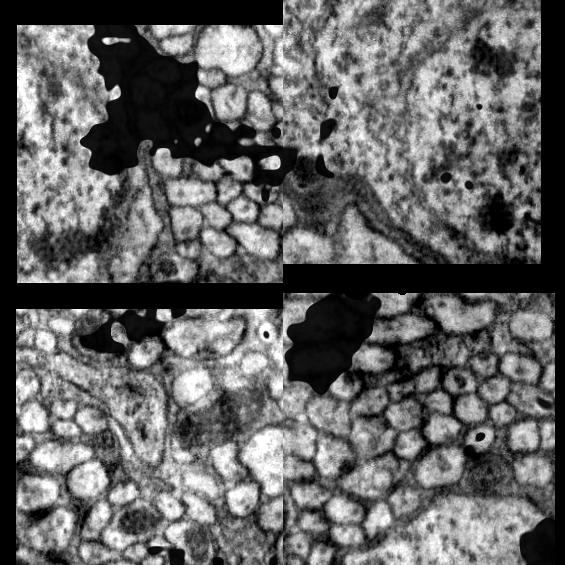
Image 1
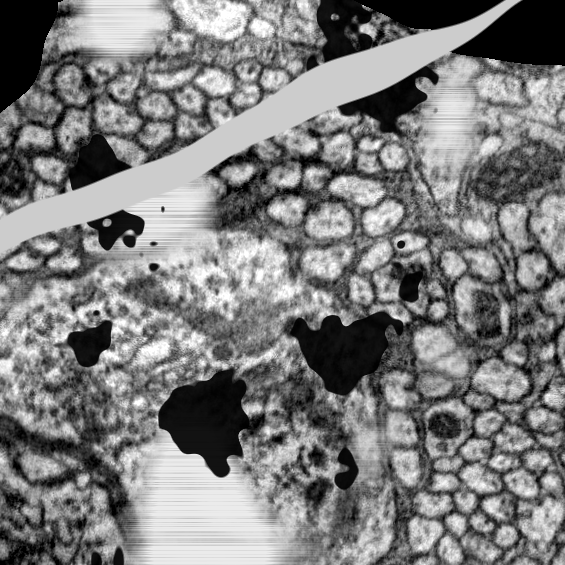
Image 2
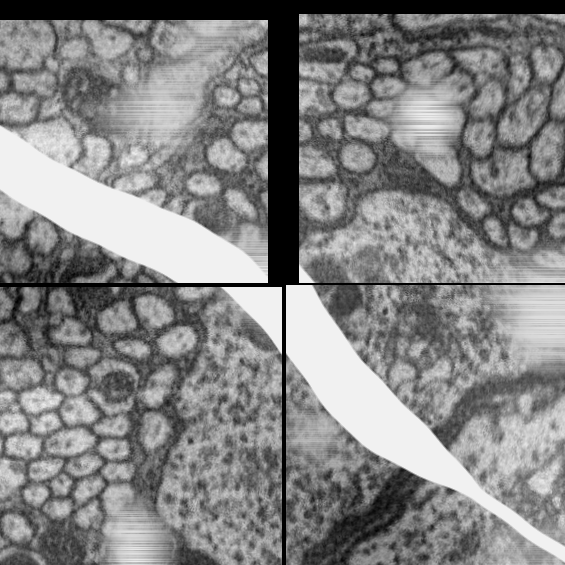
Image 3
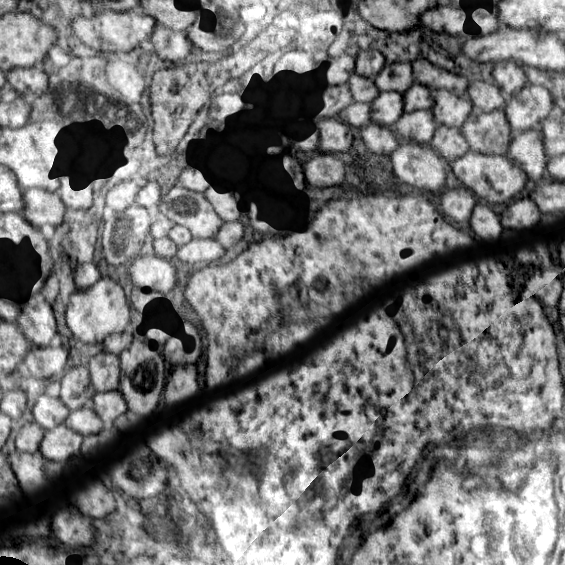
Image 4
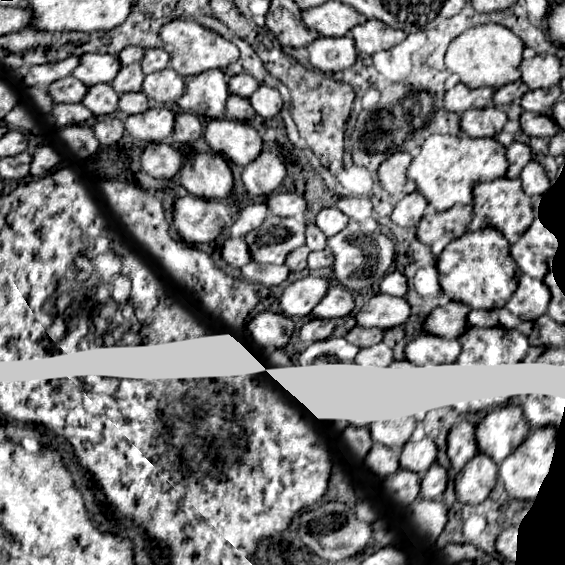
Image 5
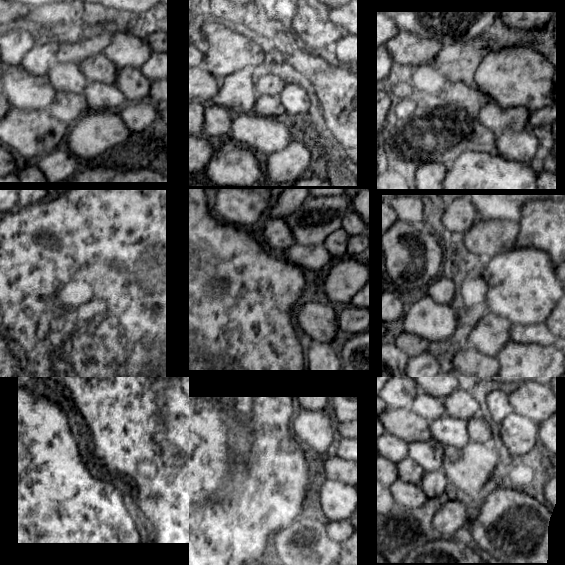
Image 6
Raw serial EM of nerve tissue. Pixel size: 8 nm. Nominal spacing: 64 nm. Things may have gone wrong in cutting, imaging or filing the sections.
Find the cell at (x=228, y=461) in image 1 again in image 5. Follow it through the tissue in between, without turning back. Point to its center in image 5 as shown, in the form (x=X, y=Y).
(x=393, y=171)

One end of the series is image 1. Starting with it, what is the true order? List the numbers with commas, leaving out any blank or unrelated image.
1, 4, 2, 6, 5, 3

